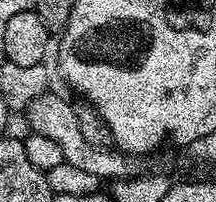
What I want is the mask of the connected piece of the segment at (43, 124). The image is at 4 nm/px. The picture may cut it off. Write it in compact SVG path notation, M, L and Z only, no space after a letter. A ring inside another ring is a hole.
M46 91L39 98L34 98L31 105L25 110L27 121L31 124L30 132L54 139L61 147L64 162L72 164L80 170L89 171L90 174L99 177L104 182L114 183L132 176L136 172L134 163L130 161L132 158L126 152L118 153L115 147L95 144L86 140L74 109L75 106L71 101L67 102L65 98L58 97L53 91Z

